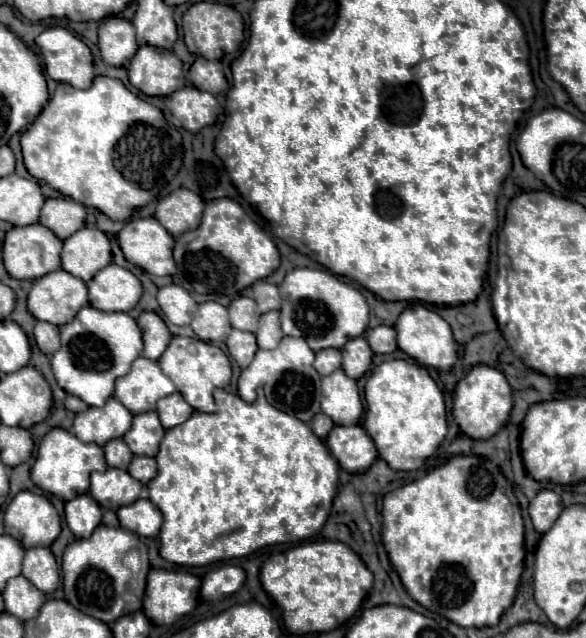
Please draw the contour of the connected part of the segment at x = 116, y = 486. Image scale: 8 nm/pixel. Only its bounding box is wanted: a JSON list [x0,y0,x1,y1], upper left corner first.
[88,468,142,510]

